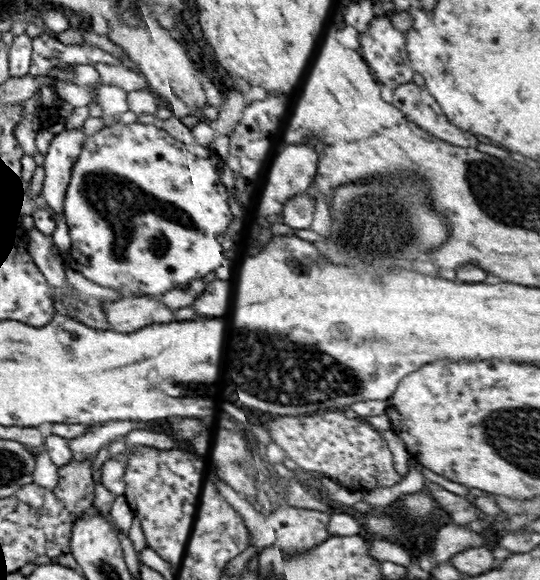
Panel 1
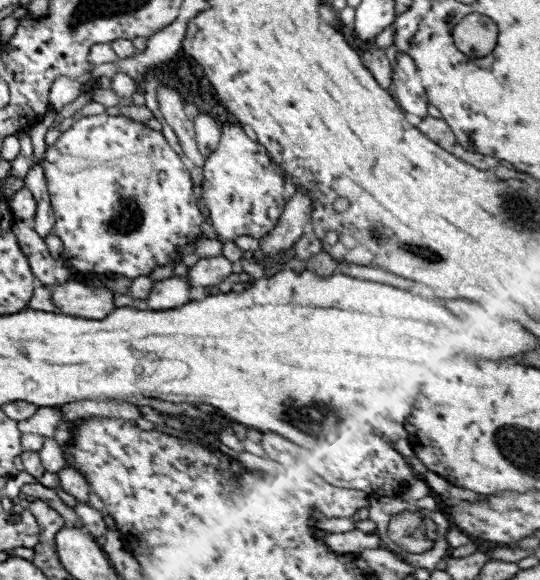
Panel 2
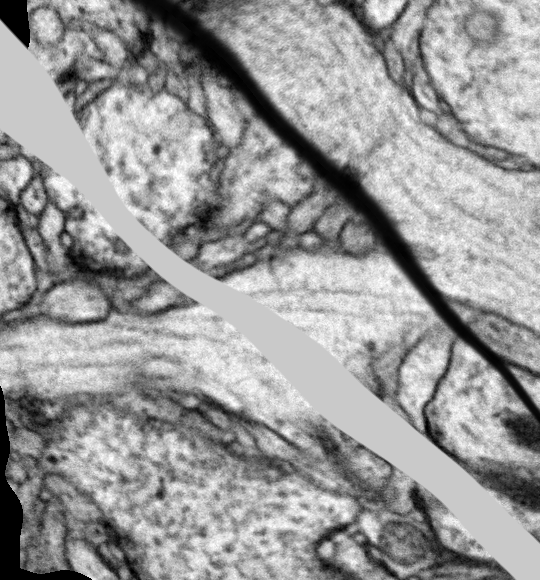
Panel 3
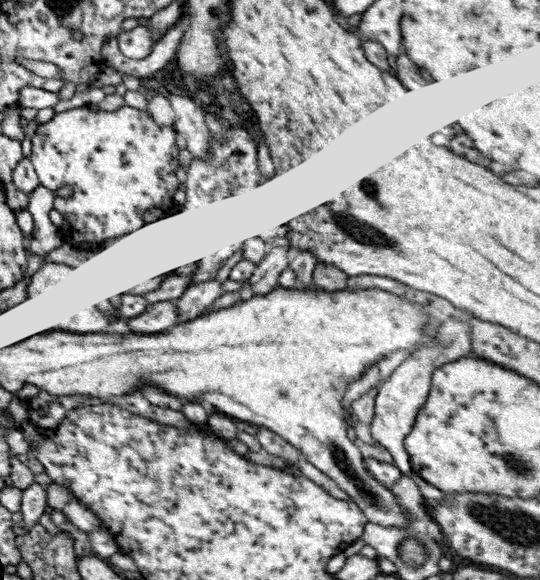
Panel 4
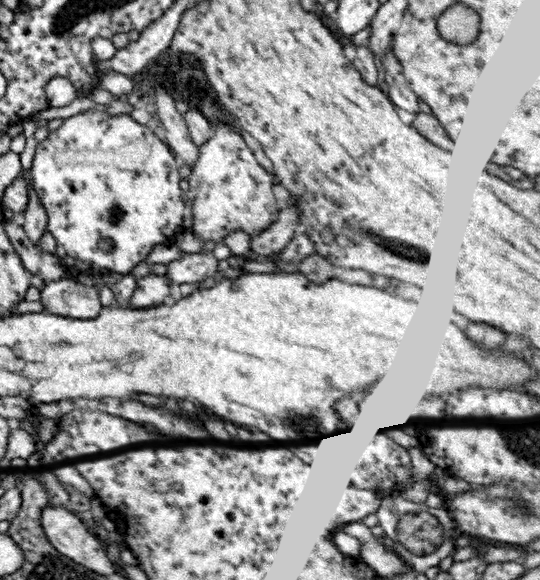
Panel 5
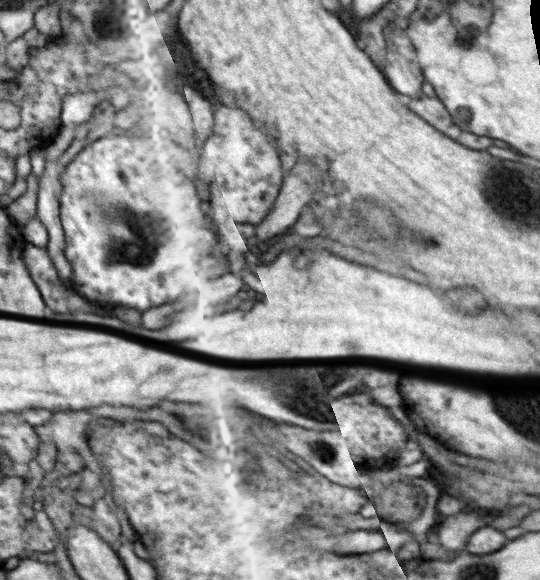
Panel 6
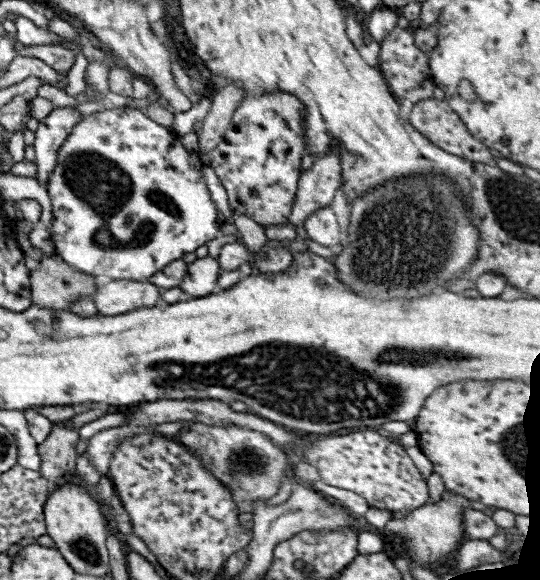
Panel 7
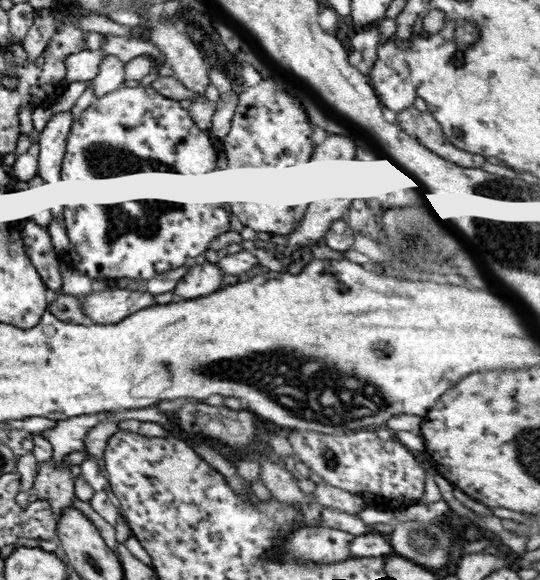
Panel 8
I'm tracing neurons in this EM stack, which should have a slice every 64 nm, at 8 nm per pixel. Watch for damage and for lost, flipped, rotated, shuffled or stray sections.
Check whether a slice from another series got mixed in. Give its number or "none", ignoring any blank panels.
none

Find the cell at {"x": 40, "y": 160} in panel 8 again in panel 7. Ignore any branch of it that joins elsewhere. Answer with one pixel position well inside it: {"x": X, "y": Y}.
{"x": 51, "y": 131}

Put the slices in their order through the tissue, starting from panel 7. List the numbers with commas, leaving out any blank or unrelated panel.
7, 1, 8, 6, 2, 5, 3, 4

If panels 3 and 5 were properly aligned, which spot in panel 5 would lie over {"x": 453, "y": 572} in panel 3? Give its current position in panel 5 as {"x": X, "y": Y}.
{"x": 470, "y": 557}

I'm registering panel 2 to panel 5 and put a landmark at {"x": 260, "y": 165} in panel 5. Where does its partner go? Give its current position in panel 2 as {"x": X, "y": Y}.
{"x": 268, "y": 170}

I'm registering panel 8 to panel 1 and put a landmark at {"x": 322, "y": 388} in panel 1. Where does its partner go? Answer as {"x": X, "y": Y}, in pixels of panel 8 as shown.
{"x": 364, "y": 404}

